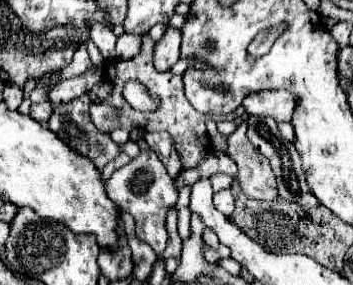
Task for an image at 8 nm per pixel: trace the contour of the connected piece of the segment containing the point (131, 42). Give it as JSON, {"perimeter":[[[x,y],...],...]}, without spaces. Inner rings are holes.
{"perimeter":[[[125,33],[117,39],[117,57],[119,59],[135,57],[135,55],[139,55],[139,51],[141,51],[141,37]]]}

